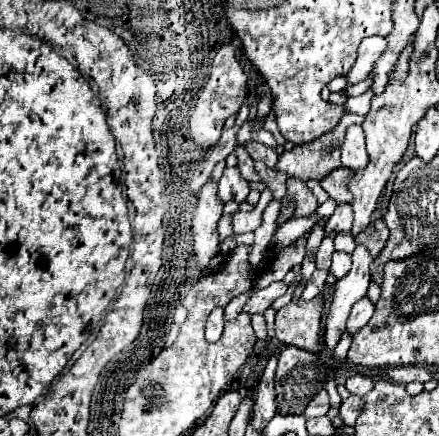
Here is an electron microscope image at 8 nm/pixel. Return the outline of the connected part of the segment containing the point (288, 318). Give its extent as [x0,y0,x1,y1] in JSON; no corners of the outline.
[276,298,324,352]

